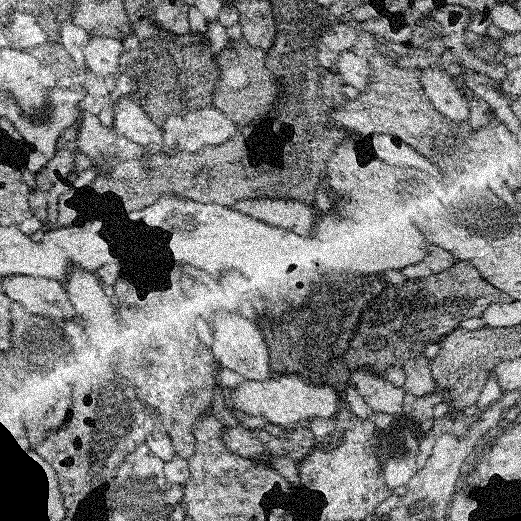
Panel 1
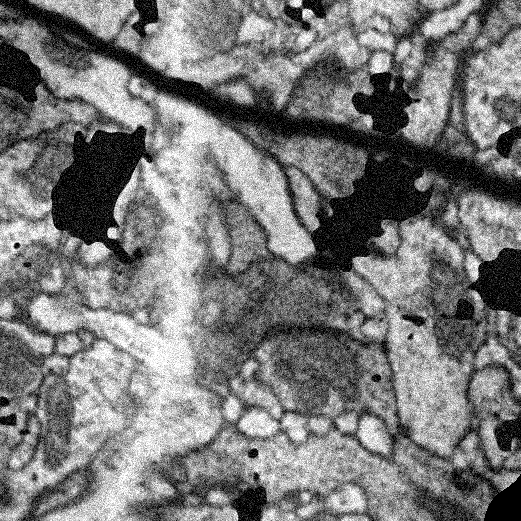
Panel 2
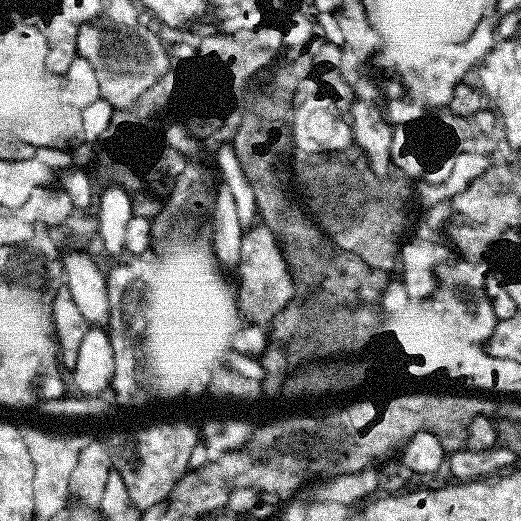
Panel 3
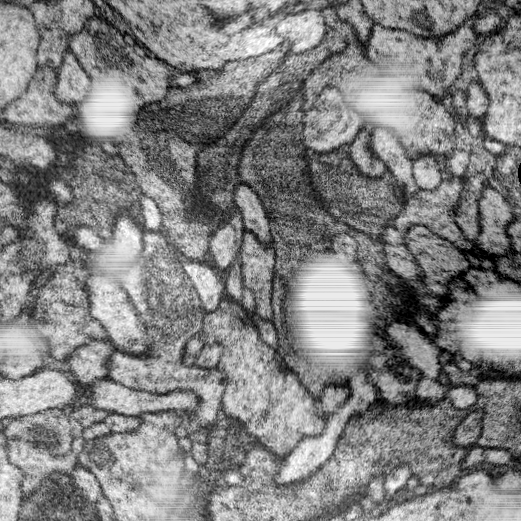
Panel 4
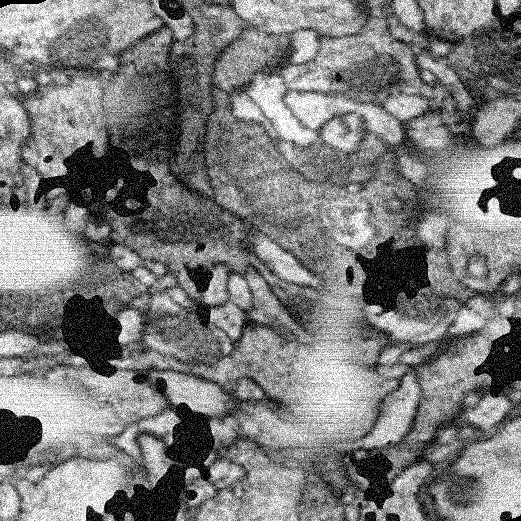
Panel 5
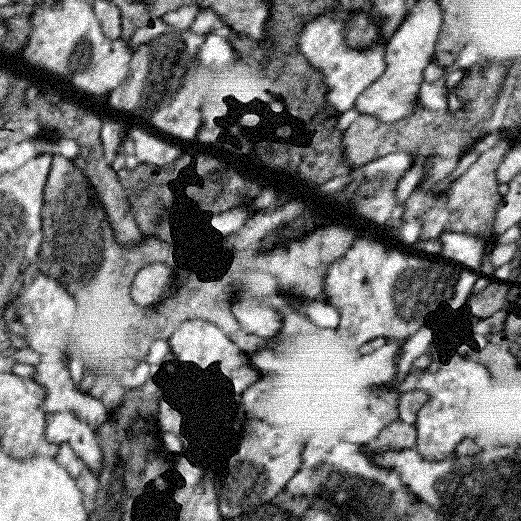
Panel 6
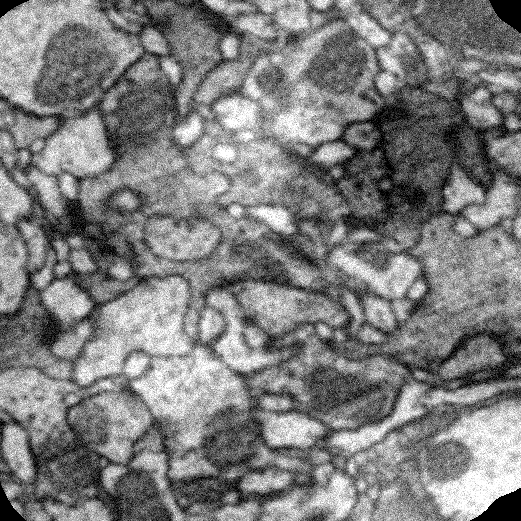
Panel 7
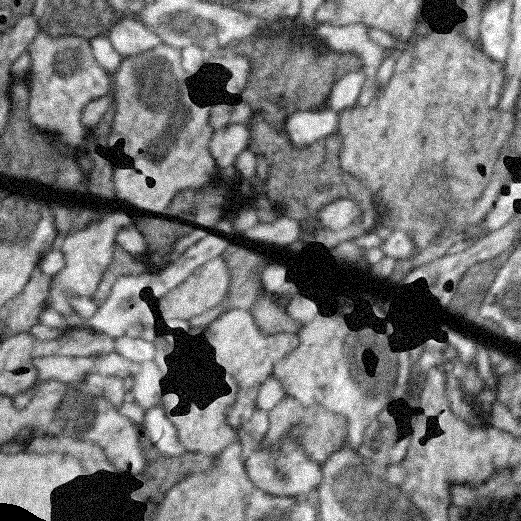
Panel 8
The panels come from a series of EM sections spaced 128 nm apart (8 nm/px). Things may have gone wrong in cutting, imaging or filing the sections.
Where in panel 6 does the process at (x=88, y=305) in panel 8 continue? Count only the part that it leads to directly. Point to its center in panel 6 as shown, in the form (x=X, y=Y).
(x=77, y=364)

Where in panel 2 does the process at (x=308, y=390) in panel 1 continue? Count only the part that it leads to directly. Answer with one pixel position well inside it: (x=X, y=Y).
(x=66, y=312)

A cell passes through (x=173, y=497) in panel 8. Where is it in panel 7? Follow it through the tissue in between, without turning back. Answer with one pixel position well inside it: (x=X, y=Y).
(x=68, y=469)

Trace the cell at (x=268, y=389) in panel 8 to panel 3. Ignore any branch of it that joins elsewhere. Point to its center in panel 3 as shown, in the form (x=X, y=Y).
(x=116, y=206)

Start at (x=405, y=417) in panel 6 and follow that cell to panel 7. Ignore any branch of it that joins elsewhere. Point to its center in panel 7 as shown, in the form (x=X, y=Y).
(x=272, y=480)

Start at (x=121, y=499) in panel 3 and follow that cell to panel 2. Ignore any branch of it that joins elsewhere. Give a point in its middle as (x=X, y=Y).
(x=22, y=453)

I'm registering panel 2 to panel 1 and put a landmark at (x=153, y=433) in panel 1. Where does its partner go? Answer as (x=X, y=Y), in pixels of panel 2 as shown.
(x=60, y=320)

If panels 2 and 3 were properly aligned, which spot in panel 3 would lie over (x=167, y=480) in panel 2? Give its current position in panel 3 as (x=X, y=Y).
(x=258, y=491)

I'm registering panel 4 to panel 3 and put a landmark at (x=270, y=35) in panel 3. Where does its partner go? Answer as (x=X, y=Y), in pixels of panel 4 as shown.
(x=276, y=49)

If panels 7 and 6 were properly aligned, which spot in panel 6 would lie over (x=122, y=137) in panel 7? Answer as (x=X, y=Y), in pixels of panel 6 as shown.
(x=71, y=250)

